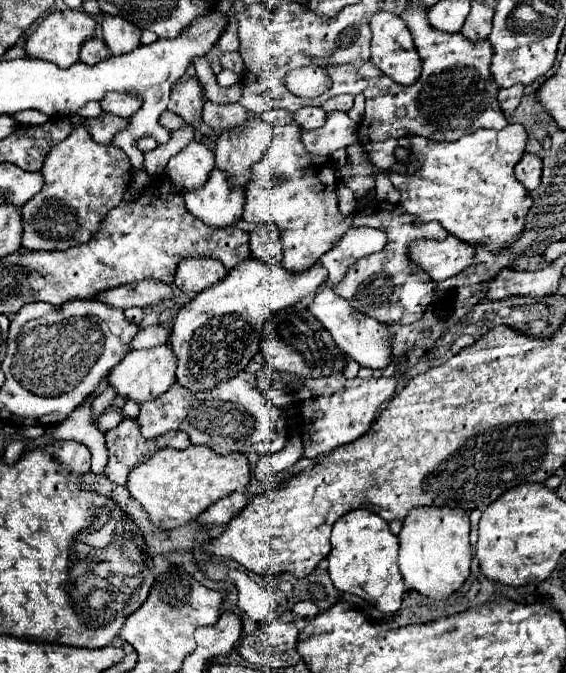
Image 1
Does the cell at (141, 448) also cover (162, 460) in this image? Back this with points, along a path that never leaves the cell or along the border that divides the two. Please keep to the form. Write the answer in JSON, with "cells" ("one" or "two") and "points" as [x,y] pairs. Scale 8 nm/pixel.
{"cells":"two","points":[[126,485],[130,472],[136,466],[142,464],[142,462],[147,462],[158,450],[169,447],[185,450],[191,445]]}

